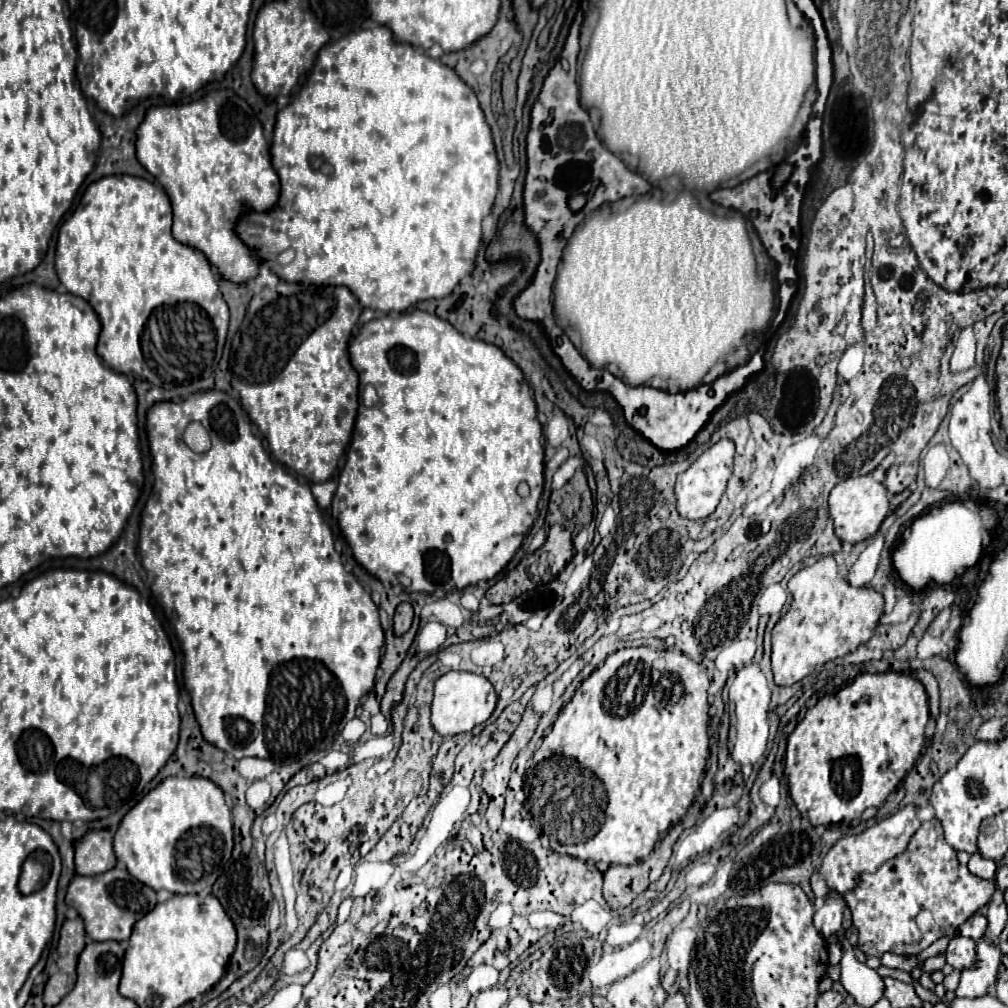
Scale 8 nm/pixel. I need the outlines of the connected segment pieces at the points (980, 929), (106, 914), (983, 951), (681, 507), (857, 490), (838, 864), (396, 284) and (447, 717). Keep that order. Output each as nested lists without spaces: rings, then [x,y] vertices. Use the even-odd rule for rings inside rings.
[[[973,914],[967,922],[963,922],[963,924],[957,928],[957,932],[959,932],[961,936],[969,936],[969,938],[973,938],[973,940],[979,940],[979,938],[983,938],[985,928],[987,928],[985,916],[983,916],[983,914]]]
[[[117,862],[115,868],[97,874],[97,876],[73,876],[67,888],[65,902],[71,904],[85,922],[85,932],[91,940],[129,940],[133,924],[145,916],[151,908],[155,908],[157,898],[155,890],[135,880],[123,862]]]
[[[979,940],[975,948],[975,964],[973,968],[965,968],[961,972],[961,982],[955,990],[957,996],[977,998],[985,996],[989,986],[997,980],[997,968],[1001,962],[1001,950],[995,944],[987,944],[987,940]]]
[[[721,438],[713,446],[709,446],[685,472],[677,476],[675,484],[675,498],[677,498],[677,510],[681,516],[691,520],[707,518],[719,504],[727,480],[733,472],[733,456],[735,456],[735,444],[729,438]]]
[[[869,474],[857,476],[857,478],[847,478],[847,480],[839,482],[829,494],[829,516],[833,518],[835,534],[841,540],[847,540],[851,544],[857,544],[857,542],[871,538],[879,530],[881,522],[885,520],[885,516],[889,512],[891,510],[889,510],[885,486],[877,480],[873,480]]]
[[[905,806],[899,808],[895,814],[887,816],[885,820],[879,820],[875,826],[863,830],[861,834],[853,834],[853,836],[845,836],[841,840],[837,840],[829,852],[823,858],[821,864],[821,872],[825,876],[825,882],[829,888],[835,888],[837,892],[849,892],[853,888],[857,888],[859,884],[859,876],[863,872],[875,872],[883,862],[895,858],[897,854],[901,854],[911,836],[915,834],[915,828],[919,828],[919,820],[915,814],[915,806]]]
[[[377,26],[369,30],[351,32],[335,42],[325,44],[317,60],[307,76],[307,82],[295,94],[295,98],[277,112],[273,142],[271,142],[271,162],[281,180],[281,192],[277,204],[267,212],[245,210],[235,226],[237,236],[245,242],[255,258],[267,262],[279,278],[285,282],[301,282],[303,286],[347,286],[361,306],[381,310],[381,312],[405,312],[409,306],[429,300],[429,298],[445,298],[453,292],[461,278],[469,276],[475,266],[475,256],[481,246],[481,220],[491,212],[497,194],[497,178],[499,178],[499,162],[495,156],[495,146],[491,138],[491,130],[485,122],[483,110],[479,108],[479,100],[475,92],[451,72],[439,60],[423,54],[411,44],[399,44],[393,40],[391,30],[387,26]],[[293,248],[295,258],[287,266],[279,266],[275,262],[277,254]]]
[[[451,670],[445,672],[435,680],[435,692],[433,692],[433,704],[431,704],[431,724],[437,734],[445,736],[455,736],[461,732],[471,732],[477,724],[485,722],[491,712],[495,710],[497,704],[497,694],[493,690],[493,684],[473,672],[463,672],[463,670]]]

